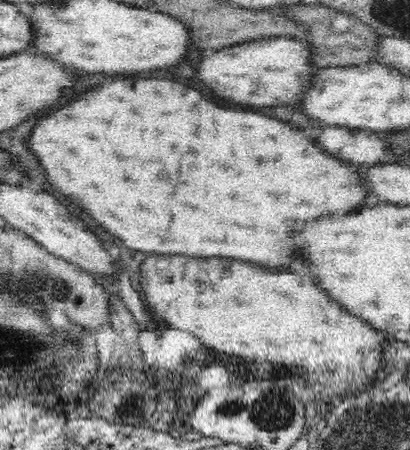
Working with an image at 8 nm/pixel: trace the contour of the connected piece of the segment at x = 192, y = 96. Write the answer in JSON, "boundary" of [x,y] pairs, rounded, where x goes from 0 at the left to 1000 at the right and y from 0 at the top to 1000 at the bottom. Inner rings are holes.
{"boundary":[[[293,176],[293,180],[263,180],[224,202],[210,202],[205,211],[185,216],[176,229],[127,242],[127,251],[112,251],[93,278],[78,291],[73,327],[93,344],[102,371],[117,384],[117,398],[132,420],[141,420],[151,433],[171,438],[176,451],[200,460],[210,473],[229,478],[229,487],[244,496],[256,518],[273,518],[305,542],[305,549],[337,558],[361,558],[380,567],[454,567],[463,571],[576,571],[590,580],[615,580],[634,589],[683,589],[707,593],[717,580],[732,580],[732,549],[737,549],[737,513],[751,513],[761,491],[795,478],[849,478],[878,460],[934,453],[927,442],[905,429],[905,416],[895,407],[895,393],[880,380],[863,380],[844,358],[829,358],[795,340],[785,327],[776,327],[756,300],[741,296],[741,287],[717,291],[707,273],[678,269],[668,260],[649,260],[615,247],[576,247],[576,242],[546,242],[502,220],[488,202],[424,184],[424,180],[395,180],[395,176]]]}

